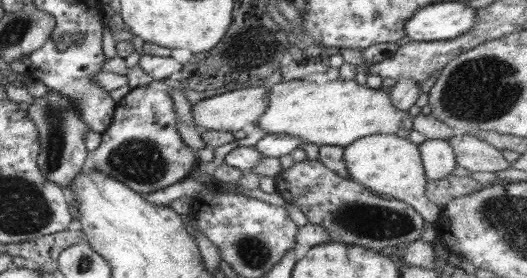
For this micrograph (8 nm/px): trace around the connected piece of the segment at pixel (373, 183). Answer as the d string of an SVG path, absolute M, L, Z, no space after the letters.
M370 135L358 139L355 143L344 147L344 161L349 177L355 182L379 195L391 195L408 203L426 222L434 223L440 219L442 208L434 205L425 194L429 182L424 173L419 145L411 143L410 139L398 138L394 135Z

